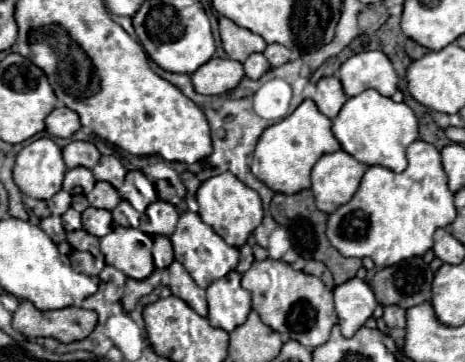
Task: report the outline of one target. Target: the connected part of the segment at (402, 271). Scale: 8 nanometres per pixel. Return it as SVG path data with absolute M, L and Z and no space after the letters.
M409 258L387 266L371 280L373 294L379 304L411 308L431 298L433 272L421 258Z

